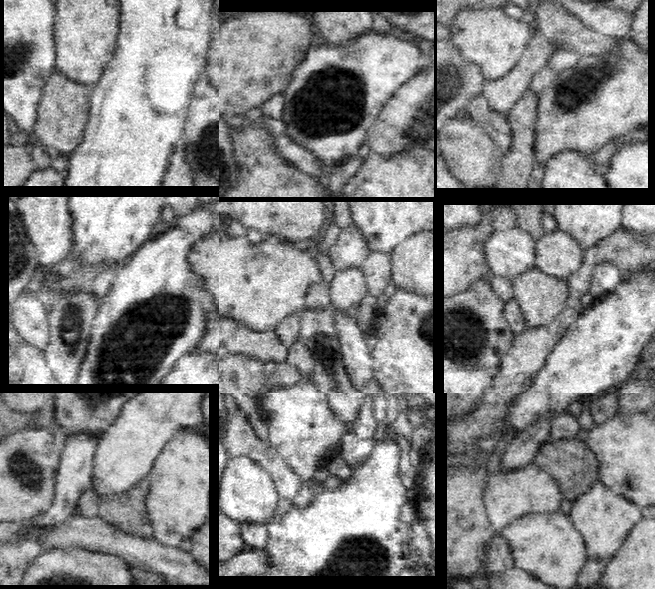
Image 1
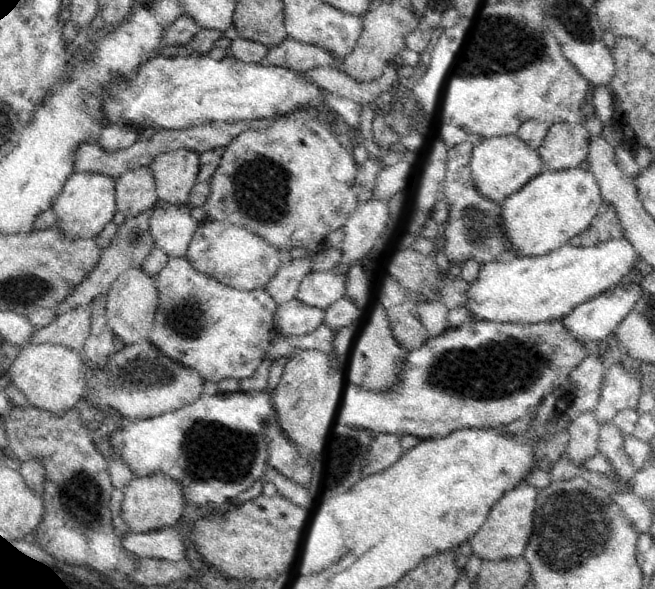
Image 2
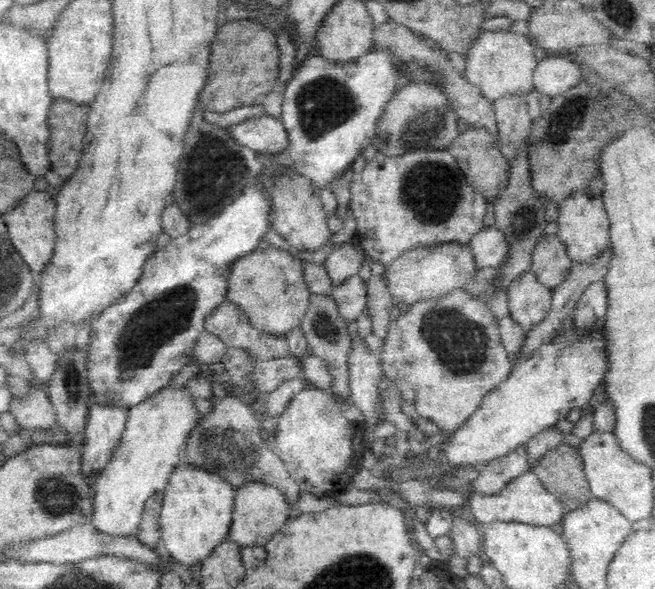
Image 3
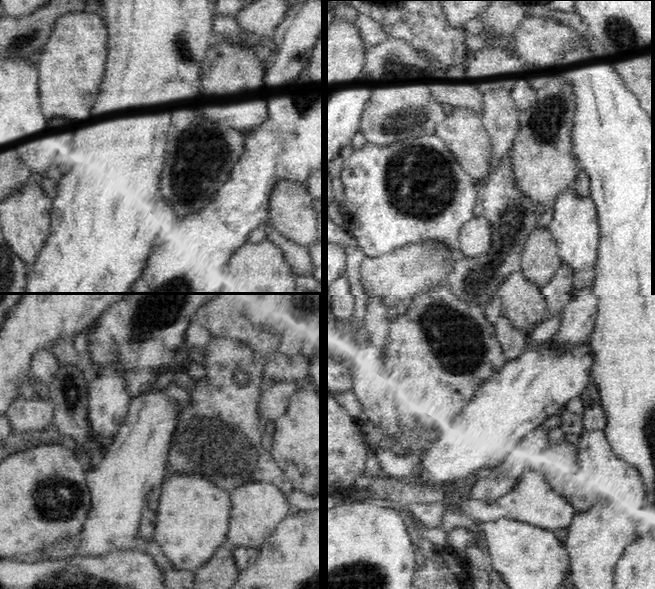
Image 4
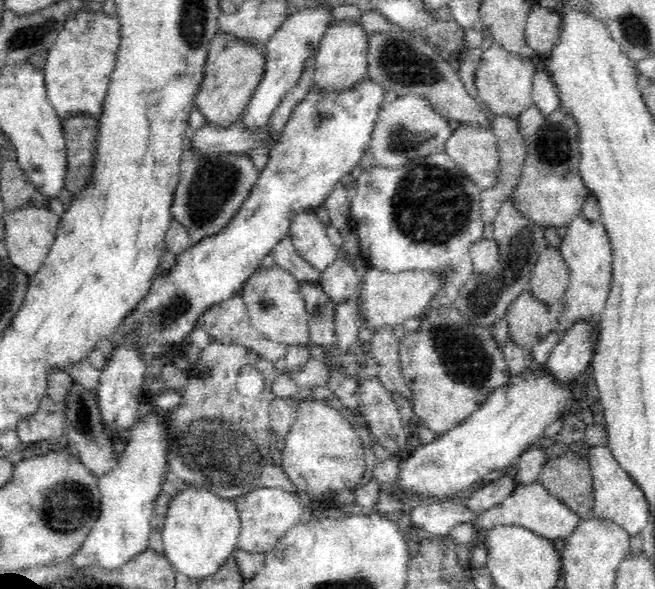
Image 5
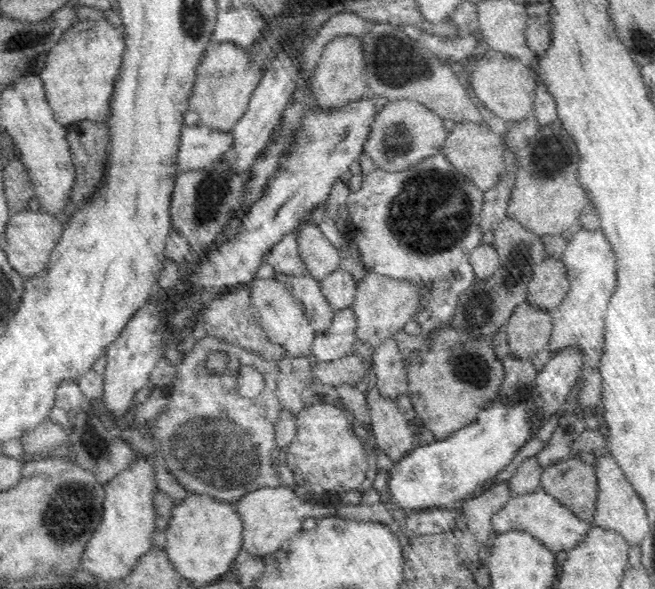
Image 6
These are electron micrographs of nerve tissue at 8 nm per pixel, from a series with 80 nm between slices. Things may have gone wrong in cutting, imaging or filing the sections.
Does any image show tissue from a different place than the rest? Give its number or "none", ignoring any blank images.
none

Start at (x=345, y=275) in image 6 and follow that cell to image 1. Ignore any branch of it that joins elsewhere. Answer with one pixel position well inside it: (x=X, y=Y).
(x=351, y=250)

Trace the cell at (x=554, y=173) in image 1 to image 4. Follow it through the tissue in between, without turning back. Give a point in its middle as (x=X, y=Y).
(x=576, y=227)

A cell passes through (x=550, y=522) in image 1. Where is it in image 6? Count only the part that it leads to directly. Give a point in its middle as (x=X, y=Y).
(x=522, y=567)

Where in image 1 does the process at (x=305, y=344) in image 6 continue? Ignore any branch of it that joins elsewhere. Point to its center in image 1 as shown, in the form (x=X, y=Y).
(x=258, y=285)

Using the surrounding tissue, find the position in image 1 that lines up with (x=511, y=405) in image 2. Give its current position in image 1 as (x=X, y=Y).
(x=113, y=316)

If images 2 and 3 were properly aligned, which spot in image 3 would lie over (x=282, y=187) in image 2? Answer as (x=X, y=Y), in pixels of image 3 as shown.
(x=440, y=347)

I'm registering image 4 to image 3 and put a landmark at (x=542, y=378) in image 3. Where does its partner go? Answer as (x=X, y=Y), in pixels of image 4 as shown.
(x=537, y=370)

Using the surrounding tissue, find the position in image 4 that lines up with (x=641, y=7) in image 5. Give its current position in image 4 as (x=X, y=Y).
(x=635, y=21)

